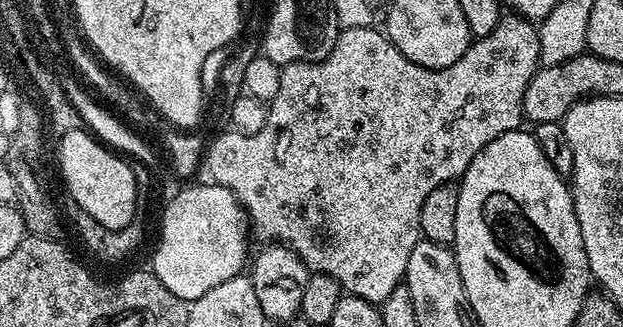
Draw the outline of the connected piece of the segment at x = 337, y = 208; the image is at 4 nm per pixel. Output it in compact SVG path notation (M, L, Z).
M502 16L495 28L482 38L470 41L467 52L455 60L455 64L447 64L447 68L428 70L403 56L399 48L380 29L373 26L363 28L342 29L335 40L335 48L323 60L318 62L292 62L280 67L279 92L268 103L266 123L259 132L245 134L230 132L221 134L213 143L209 142L204 155L204 165L209 165L209 174L214 183L227 188L241 201L245 209L251 234L265 244L277 243L290 248L304 260L310 271L326 274L340 284L342 291L355 296L363 296L363 300L380 304L395 292L395 288L405 280L407 260L411 260L411 248L422 241L419 212L423 212L423 200L433 189L445 182L456 183L465 169L475 160L475 156L491 140L503 136L503 132L518 129L523 122L523 92L527 92L527 84L531 84L531 76L539 69L540 36L538 27L528 18L520 16Z

